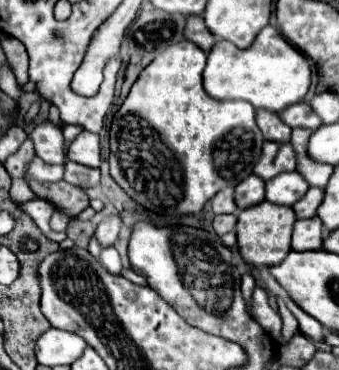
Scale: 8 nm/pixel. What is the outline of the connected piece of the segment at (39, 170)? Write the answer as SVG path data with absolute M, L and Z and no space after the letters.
M37 156L33 158L24 173L24 181L38 181L38 183L59 182L63 177L63 165L48 165Z

